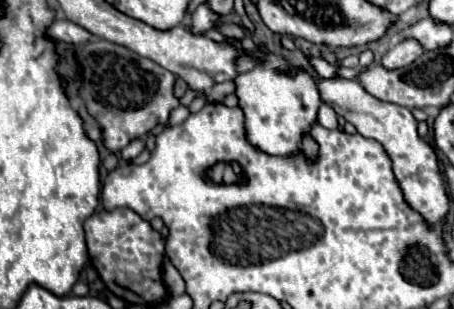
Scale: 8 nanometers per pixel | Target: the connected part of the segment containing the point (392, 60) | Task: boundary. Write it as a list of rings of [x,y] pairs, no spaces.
[[[401,40],[383,56],[381,64],[387,70],[397,70],[397,68],[405,68],[413,64],[421,54],[423,54],[423,48],[419,46],[417,40]]]

